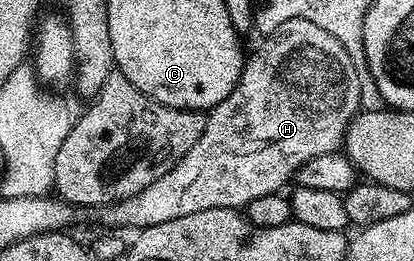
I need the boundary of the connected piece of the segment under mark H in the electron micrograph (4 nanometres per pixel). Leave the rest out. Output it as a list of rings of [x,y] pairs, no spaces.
[[[294,18],[281,24],[278,30],[270,36],[264,37],[262,41],[263,43],[256,48],[255,55],[252,58],[250,55],[244,61],[243,71],[239,82],[233,88],[233,92],[229,92],[229,96],[225,100],[221,100],[221,104],[217,104],[214,110],[206,115],[207,123],[197,140],[197,144],[193,144],[193,148],[189,148],[189,152],[185,152],[181,161],[172,170],[165,172],[165,176],[153,180],[153,184],[149,184],[149,188],[145,188],[128,198],[122,198],[120,202],[113,202],[110,206],[102,207],[103,222],[107,225],[104,227],[132,226],[132,231],[138,232],[144,230],[146,226],[165,224],[165,220],[177,220],[177,216],[190,216],[192,212],[205,212],[205,208],[245,208],[250,202],[261,196],[269,196],[282,191],[284,189],[282,186],[290,178],[292,181],[298,175],[299,169],[309,160],[313,160],[313,156],[334,154],[344,145],[347,129],[351,127],[351,121],[355,119],[355,115],[360,113],[359,101],[363,98],[363,86],[359,83],[359,70],[355,67],[358,66],[356,59],[351,58],[349,52],[345,52],[341,40],[337,40],[337,36],[329,36],[329,32],[325,32],[325,28],[317,28],[317,24],[304,18]]]

